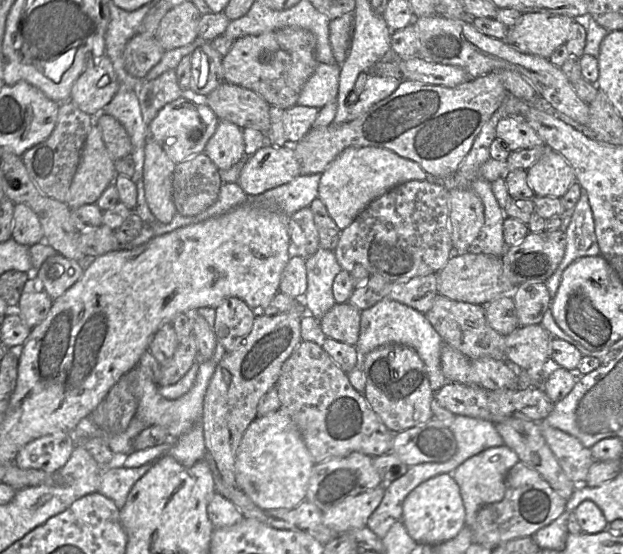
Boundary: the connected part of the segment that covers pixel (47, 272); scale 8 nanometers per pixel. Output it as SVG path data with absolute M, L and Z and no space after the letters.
M57 253L43 262L36 270L36 277L42 282L44 290L54 301L81 278L85 269L75 260Z

